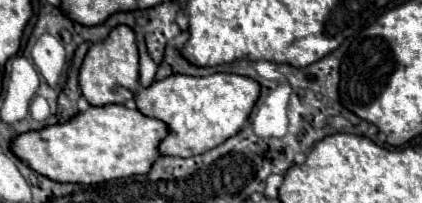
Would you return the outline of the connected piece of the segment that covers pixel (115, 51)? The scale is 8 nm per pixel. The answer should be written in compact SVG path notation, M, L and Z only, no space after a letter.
M118 26L110 32L110 36L94 44L80 68L80 90L90 106L106 106L106 104L130 104L140 90L138 82L138 48L134 40L134 32L126 26Z

